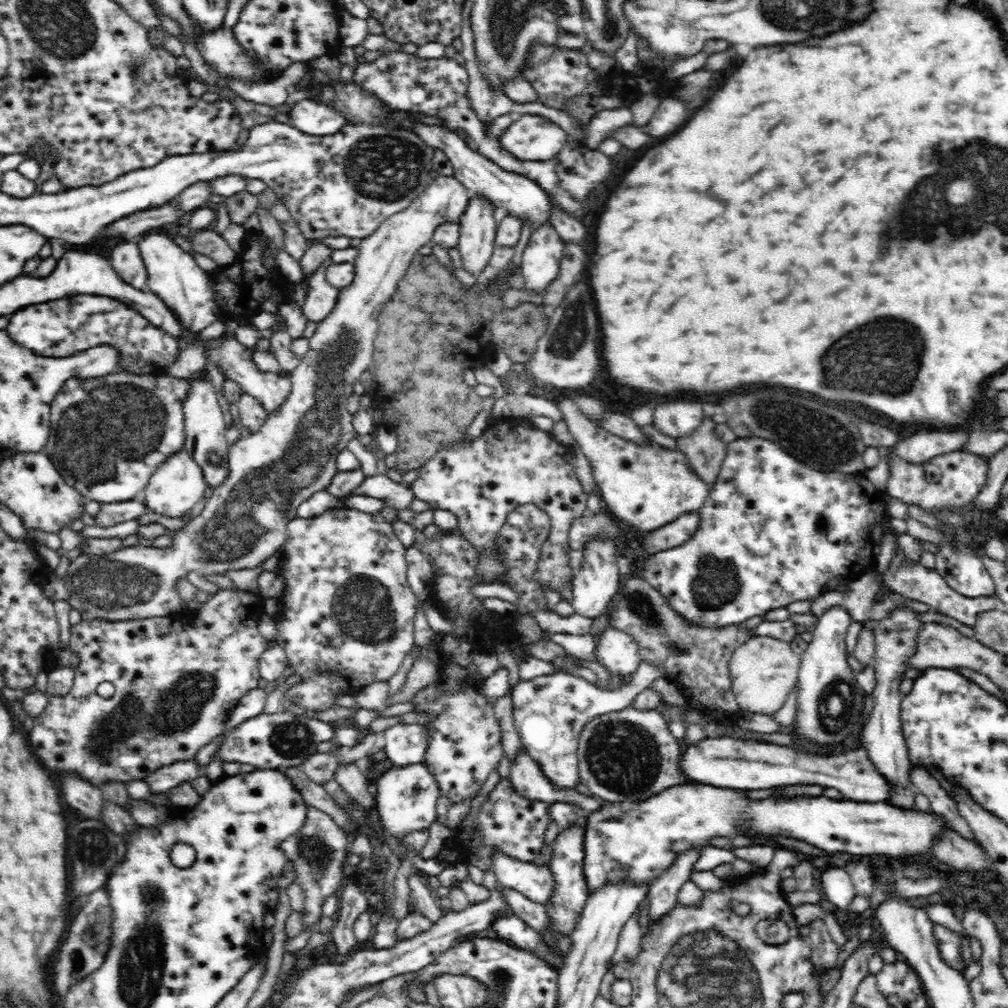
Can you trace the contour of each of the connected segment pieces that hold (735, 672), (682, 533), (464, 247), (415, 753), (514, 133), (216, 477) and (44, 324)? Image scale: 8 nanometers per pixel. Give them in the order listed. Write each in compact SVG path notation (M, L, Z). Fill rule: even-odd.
M754 635L747 643L739 646L730 660L731 692L735 695L742 712L776 715L795 690L801 664L801 656L796 655L790 645L762 635Z
M698 511L682 513L677 519L670 521L668 525L646 533L641 546L649 555L669 548L676 548L684 544L698 530L698 524L700 524Z
M485 198L470 199L466 212L460 218L459 253L464 270L479 276L495 248L497 235L495 209Z
M402 723L384 730L384 734L386 735L384 756L391 760L394 767L405 767L411 764L420 764L423 762L423 756L426 754L428 745L428 733L426 728L423 728L418 724Z
M522 115L513 118L510 126L498 136L498 143L522 161L545 161L560 152L570 135L544 116Z
M187 380L191 386L188 389L186 400L183 400L185 418L185 448L192 458L203 470L203 476L208 486L216 488L220 486L229 475L228 453L230 445L224 437L226 424L224 412L218 404L216 390L210 381Z
M96 294L68 295L25 306L12 313L8 334L20 346L52 358L71 357L98 345L112 345L120 353L122 361L115 371L120 373L170 375L168 367L181 353L179 339L147 323L129 304Z

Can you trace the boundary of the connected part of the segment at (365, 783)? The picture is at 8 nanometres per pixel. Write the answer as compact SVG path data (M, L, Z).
M356 761L347 766L339 766L334 779L351 796L352 802L360 803L366 810L374 808L371 782L367 778L368 763Z

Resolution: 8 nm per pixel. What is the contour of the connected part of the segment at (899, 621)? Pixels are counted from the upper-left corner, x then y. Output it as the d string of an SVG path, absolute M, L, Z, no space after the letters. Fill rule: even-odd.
M896 606L890 610L890 614L885 619L875 621L871 626L876 631L874 664L872 664L875 671L876 687L870 694L870 697L874 699L874 706L868 714L868 718L863 722L859 741L860 746L874 763L876 770L887 779L888 786L892 789L892 792L888 794L888 800L891 800L890 805L902 809L916 808L916 791L910 780L913 764L910 764L899 712L902 709L900 686L910 669L908 668L908 658L916 649L916 633L924 624L920 621L919 615L920 613L907 606Z

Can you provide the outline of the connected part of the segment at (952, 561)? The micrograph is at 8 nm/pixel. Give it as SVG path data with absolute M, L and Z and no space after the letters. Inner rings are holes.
M953 538L953 545L941 546L935 554L935 570L953 589L964 596L996 596L994 576L986 570L980 555L981 552L976 555L960 540Z

